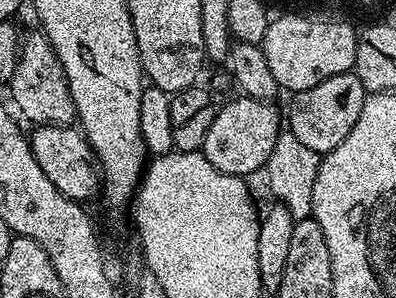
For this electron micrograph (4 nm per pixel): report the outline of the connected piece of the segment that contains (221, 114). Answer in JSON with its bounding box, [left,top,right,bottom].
[202,94,282,178]

